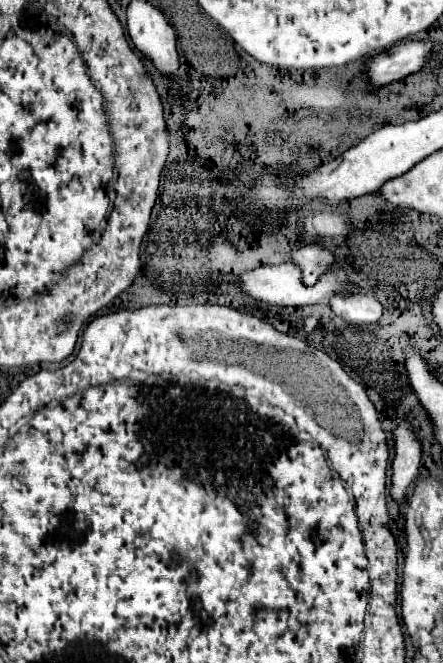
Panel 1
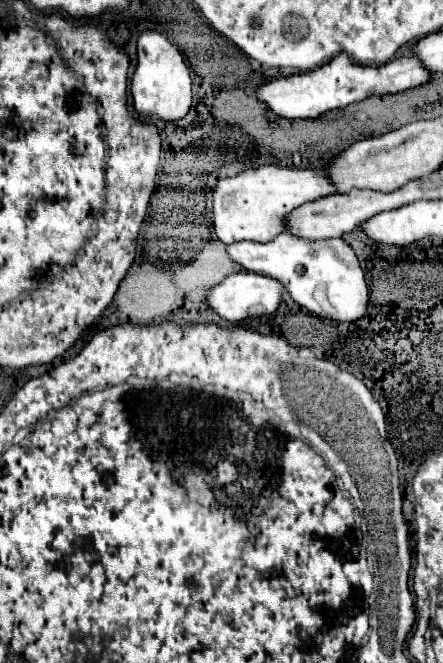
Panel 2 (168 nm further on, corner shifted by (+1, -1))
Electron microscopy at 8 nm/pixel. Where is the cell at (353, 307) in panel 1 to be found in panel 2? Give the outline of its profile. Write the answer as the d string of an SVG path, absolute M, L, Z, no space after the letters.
M278 234L268 242L236 242L226 246L228 256L248 272L276 278L284 284L284 290L292 300L316 316L354 322L366 314L368 286L364 270L352 250L342 238L332 240L302 240L292 234Z

